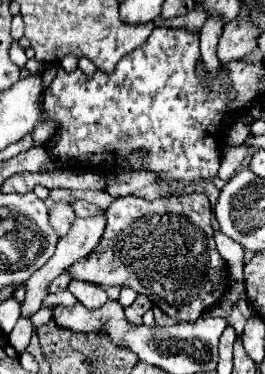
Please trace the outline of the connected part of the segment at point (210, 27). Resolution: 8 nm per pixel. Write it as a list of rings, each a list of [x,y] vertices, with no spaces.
[[[211,16],[203,24],[201,34],[199,34],[199,38],[201,38],[201,56],[203,56],[203,62],[205,62],[205,68],[211,74],[215,74],[217,78],[227,78],[227,74],[219,70],[219,58],[215,54],[217,40],[219,40],[219,36],[223,32],[223,26],[225,26],[225,22],[223,22],[221,16]]]

